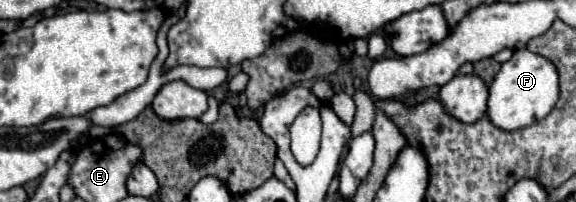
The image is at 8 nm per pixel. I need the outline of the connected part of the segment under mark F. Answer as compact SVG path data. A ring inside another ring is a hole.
M517 49L513 57L501 65L493 83L489 85L487 115L489 121L501 131L517 131L541 121L555 105L559 97L557 69L555 65L529 49Z

